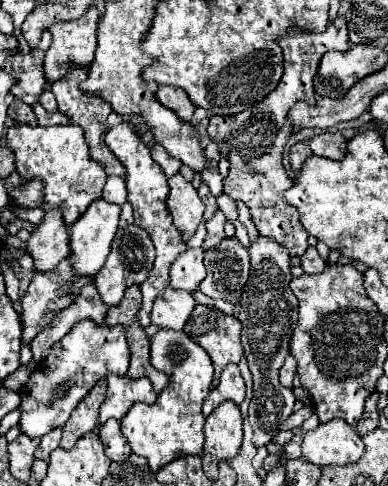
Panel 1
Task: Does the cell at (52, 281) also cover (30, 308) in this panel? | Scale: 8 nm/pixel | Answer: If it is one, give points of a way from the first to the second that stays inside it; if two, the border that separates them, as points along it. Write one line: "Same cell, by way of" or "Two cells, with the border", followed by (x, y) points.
Same cell, by way of (45, 296)

